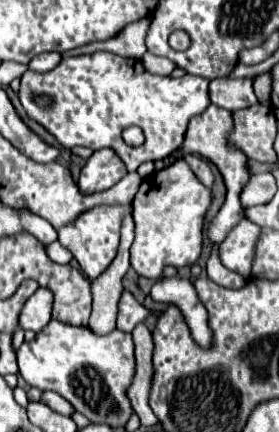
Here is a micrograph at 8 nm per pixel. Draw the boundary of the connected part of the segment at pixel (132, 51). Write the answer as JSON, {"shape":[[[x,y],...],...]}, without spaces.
{"shape":[[[136,21],[136,23],[128,23],[118,35],[106,39],[106,41],[94,41],[94,43],[88,43],[88,45],[82,45],[78,49],[72,49],[72,51],[66,51],[62,55],[82,55],[82,53],[92,53],[92,51],[98,51],[98,49],[104,49],[104,51],[112,51],[120,57],[134,57],[134,59],[140,59],[146,49],[144,49],[144,37],[146,37],[146,25],[150,25],[150,21]]]}

